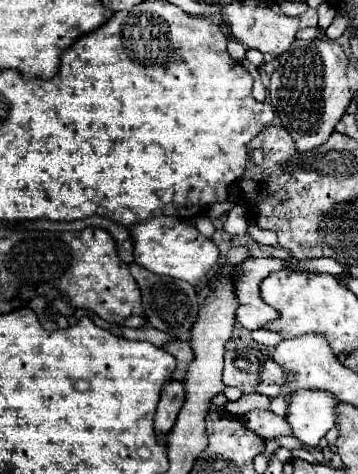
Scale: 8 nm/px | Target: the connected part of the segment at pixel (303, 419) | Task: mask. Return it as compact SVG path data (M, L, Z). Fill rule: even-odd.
M297 391L287 399L287 423L303 445L319 449L319 441L335 425L337 401L329 393Z

